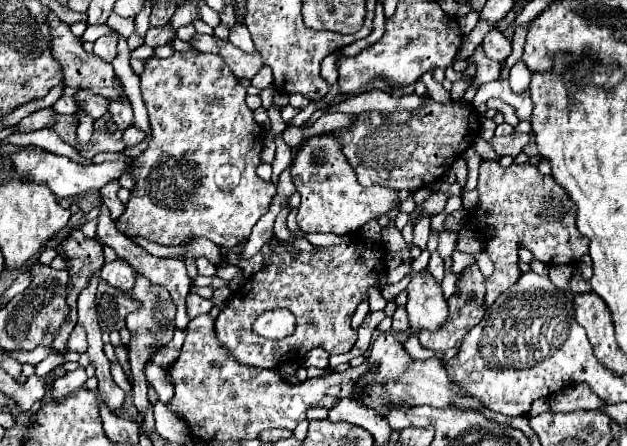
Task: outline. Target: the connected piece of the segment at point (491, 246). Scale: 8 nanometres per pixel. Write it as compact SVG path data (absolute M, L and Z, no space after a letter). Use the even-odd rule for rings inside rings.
M485 160L479 166L477 190L479 204L471 222L473 228L485 232L485 252L491 256L495 264L495 272L487 278L487 306L491 306L501 292L513 286L513 282L517 282L519 246L525 246L533 252L533 256L537 256L537 260L549 266L575 264L583 254L587 254L587 238L575 226L577 206L571 202L567 192L553 180L551 174L541 174L539 168L531 166L529 162L501 168L497 160ZM493 190L501 190L501 194L493 194Z

